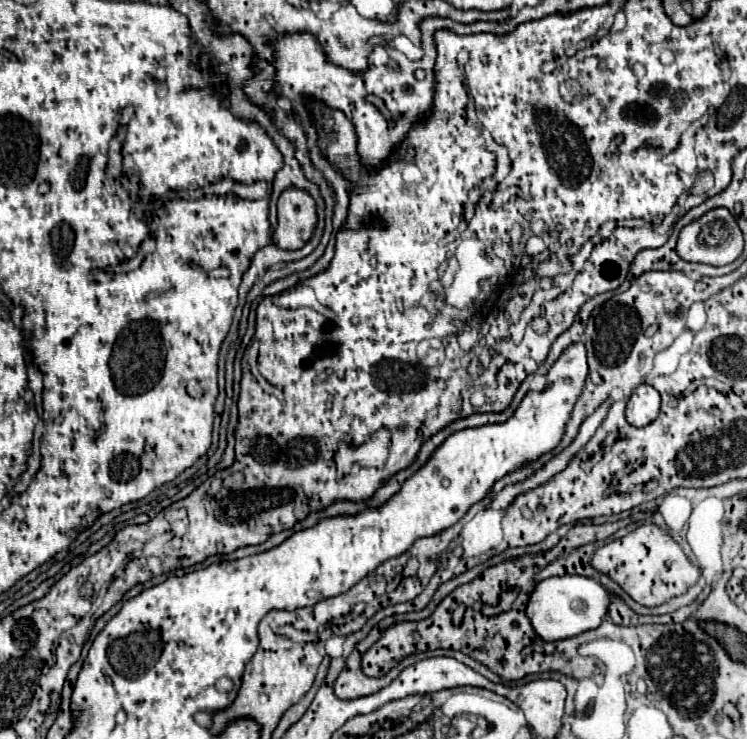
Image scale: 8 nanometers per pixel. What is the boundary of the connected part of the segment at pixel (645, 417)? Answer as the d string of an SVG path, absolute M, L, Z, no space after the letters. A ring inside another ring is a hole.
M642 383L632 391L628 399L626 419L634 427L644 427L652 423L652 419L656 419L658 411L660 411L660 393L654 387Z

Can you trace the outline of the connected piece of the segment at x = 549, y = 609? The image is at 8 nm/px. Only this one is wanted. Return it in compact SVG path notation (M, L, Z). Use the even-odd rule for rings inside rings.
M580 575L548 577L540 581L530 593L526 617L530 619L538 637L542 637L544 641L560 641L596 629L608 611L608 603L610 595L606 593L606 589L590 577Z

